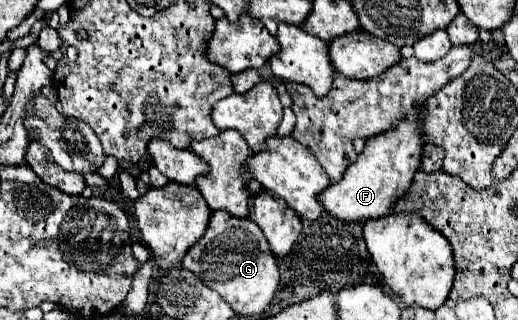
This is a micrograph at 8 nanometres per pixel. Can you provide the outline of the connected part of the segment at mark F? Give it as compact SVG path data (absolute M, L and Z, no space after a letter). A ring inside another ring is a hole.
M412 109L396 129L388 133L380 133L376 137L366 139L366 149L358 155L358 159L344 171L338 183L332 183L322 193L318 193L318 203L322 205L324 213L344 221L366 221L392 211L394 203L406 193L412 183L412 177L420 165L420 155L424 143L420 141L418 131L418 115L420 109Z

